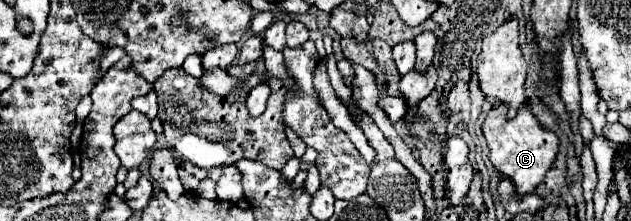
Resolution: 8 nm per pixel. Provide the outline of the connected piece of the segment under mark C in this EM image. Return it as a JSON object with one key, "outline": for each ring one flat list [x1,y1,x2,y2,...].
{"outline":[[503,104,493,108,483,122,483,136,489,146,491,164,501,176,511,178,519,196,529,194,545,178,559,152,559,138,553,132,543,130,527,106,521,106,513,120,507,120,507,108]]}

